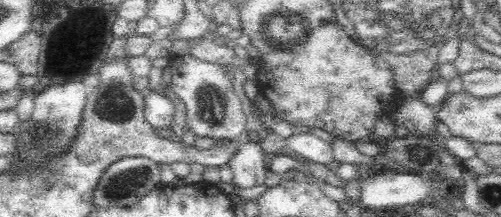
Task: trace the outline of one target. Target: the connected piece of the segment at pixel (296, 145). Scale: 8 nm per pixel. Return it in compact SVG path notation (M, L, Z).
M294 132L286 140L286 148L299 155L301 160L331 166L336 163L331 144L307 132Z

